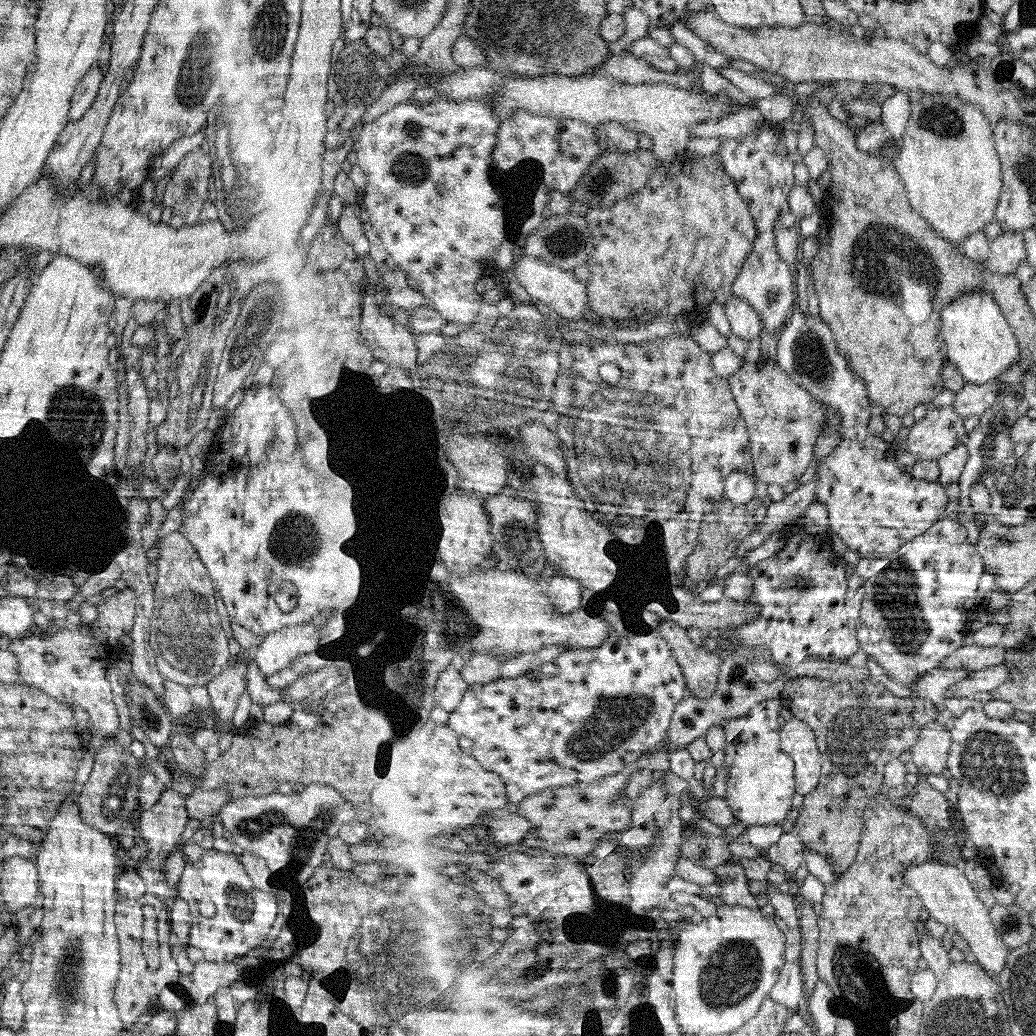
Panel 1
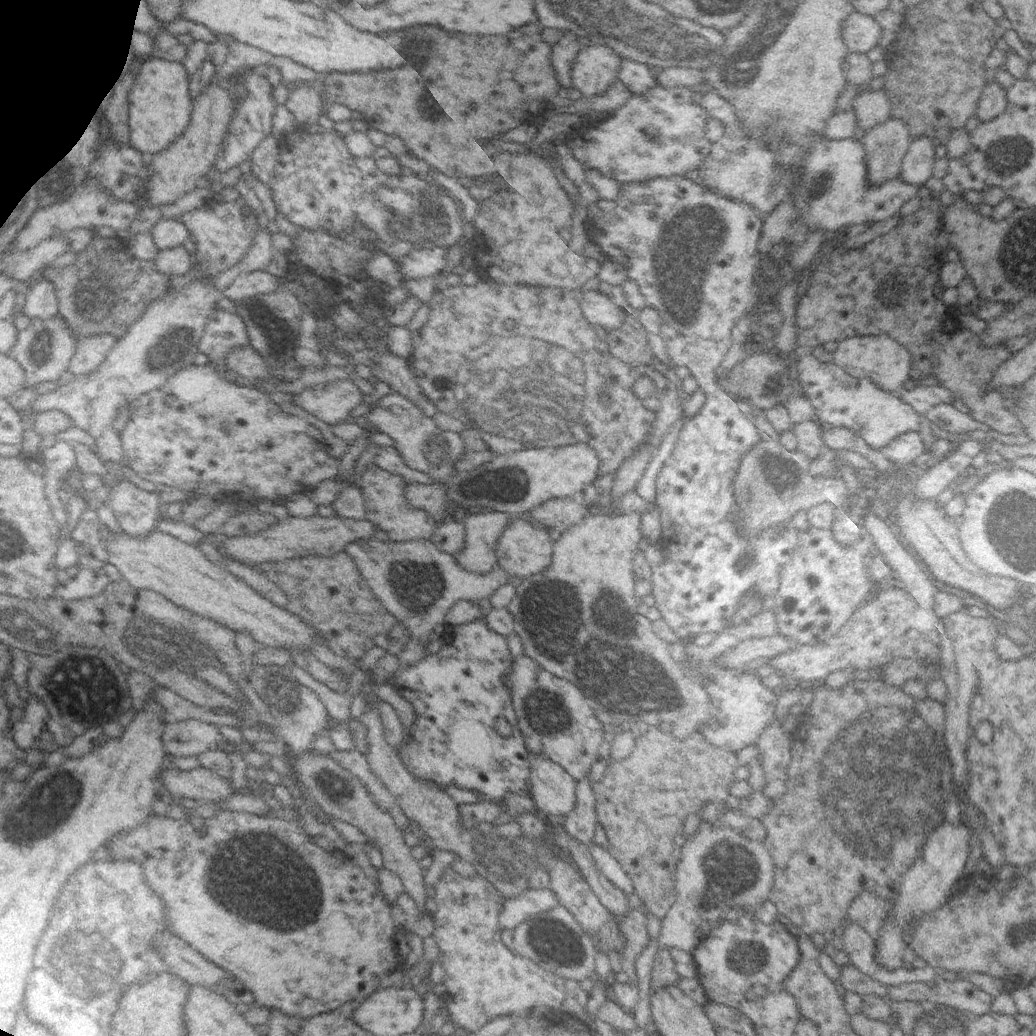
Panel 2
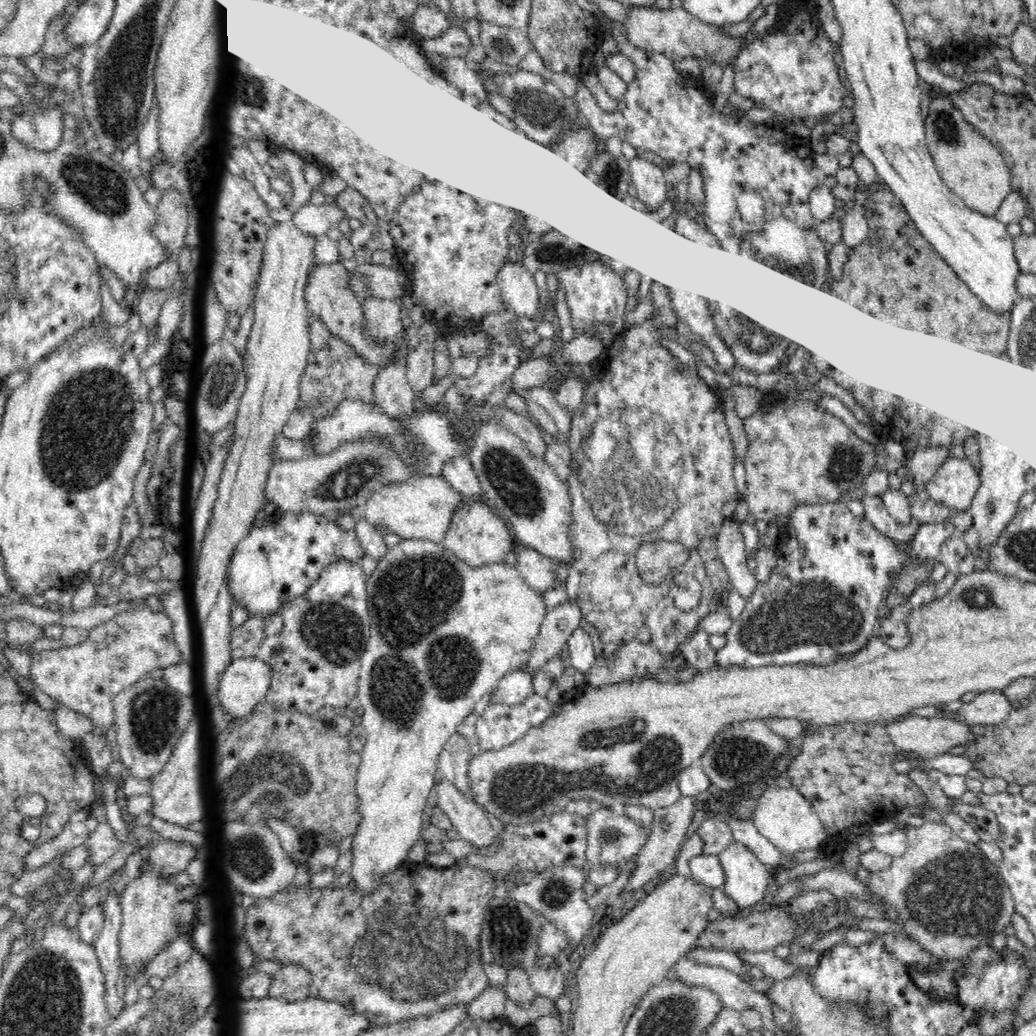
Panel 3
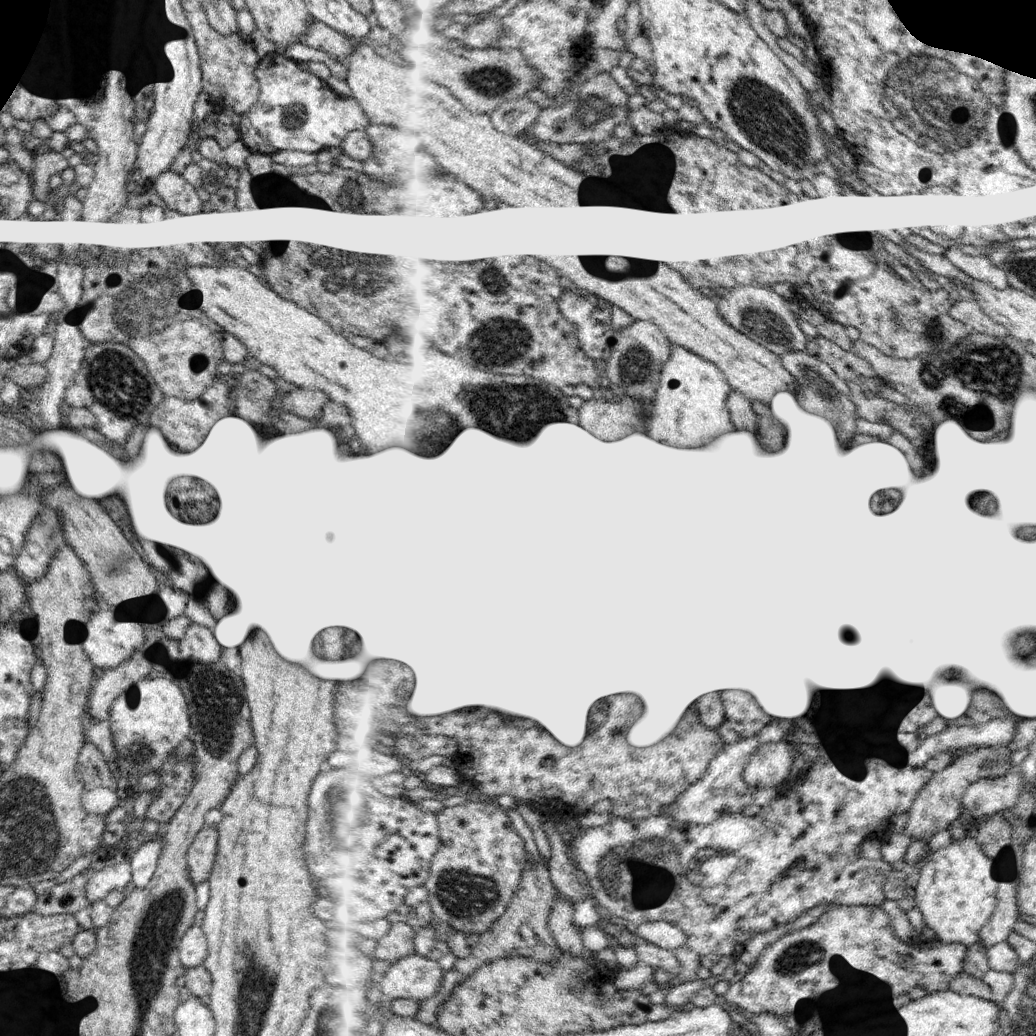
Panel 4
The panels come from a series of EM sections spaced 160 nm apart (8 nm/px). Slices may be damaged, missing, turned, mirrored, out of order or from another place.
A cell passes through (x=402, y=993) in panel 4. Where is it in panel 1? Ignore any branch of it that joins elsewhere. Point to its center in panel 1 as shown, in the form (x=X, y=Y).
(x=941, y=432)

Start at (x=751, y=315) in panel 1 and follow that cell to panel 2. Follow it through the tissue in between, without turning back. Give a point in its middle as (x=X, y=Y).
(x=424, y=262)

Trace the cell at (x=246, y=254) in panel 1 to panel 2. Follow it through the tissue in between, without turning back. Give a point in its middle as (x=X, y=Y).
(x=61, y=816)

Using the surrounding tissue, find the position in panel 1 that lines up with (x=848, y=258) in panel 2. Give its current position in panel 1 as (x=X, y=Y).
(x=861, y=691)

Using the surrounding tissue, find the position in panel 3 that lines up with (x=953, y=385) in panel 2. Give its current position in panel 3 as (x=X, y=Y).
(x=804, y=890)

